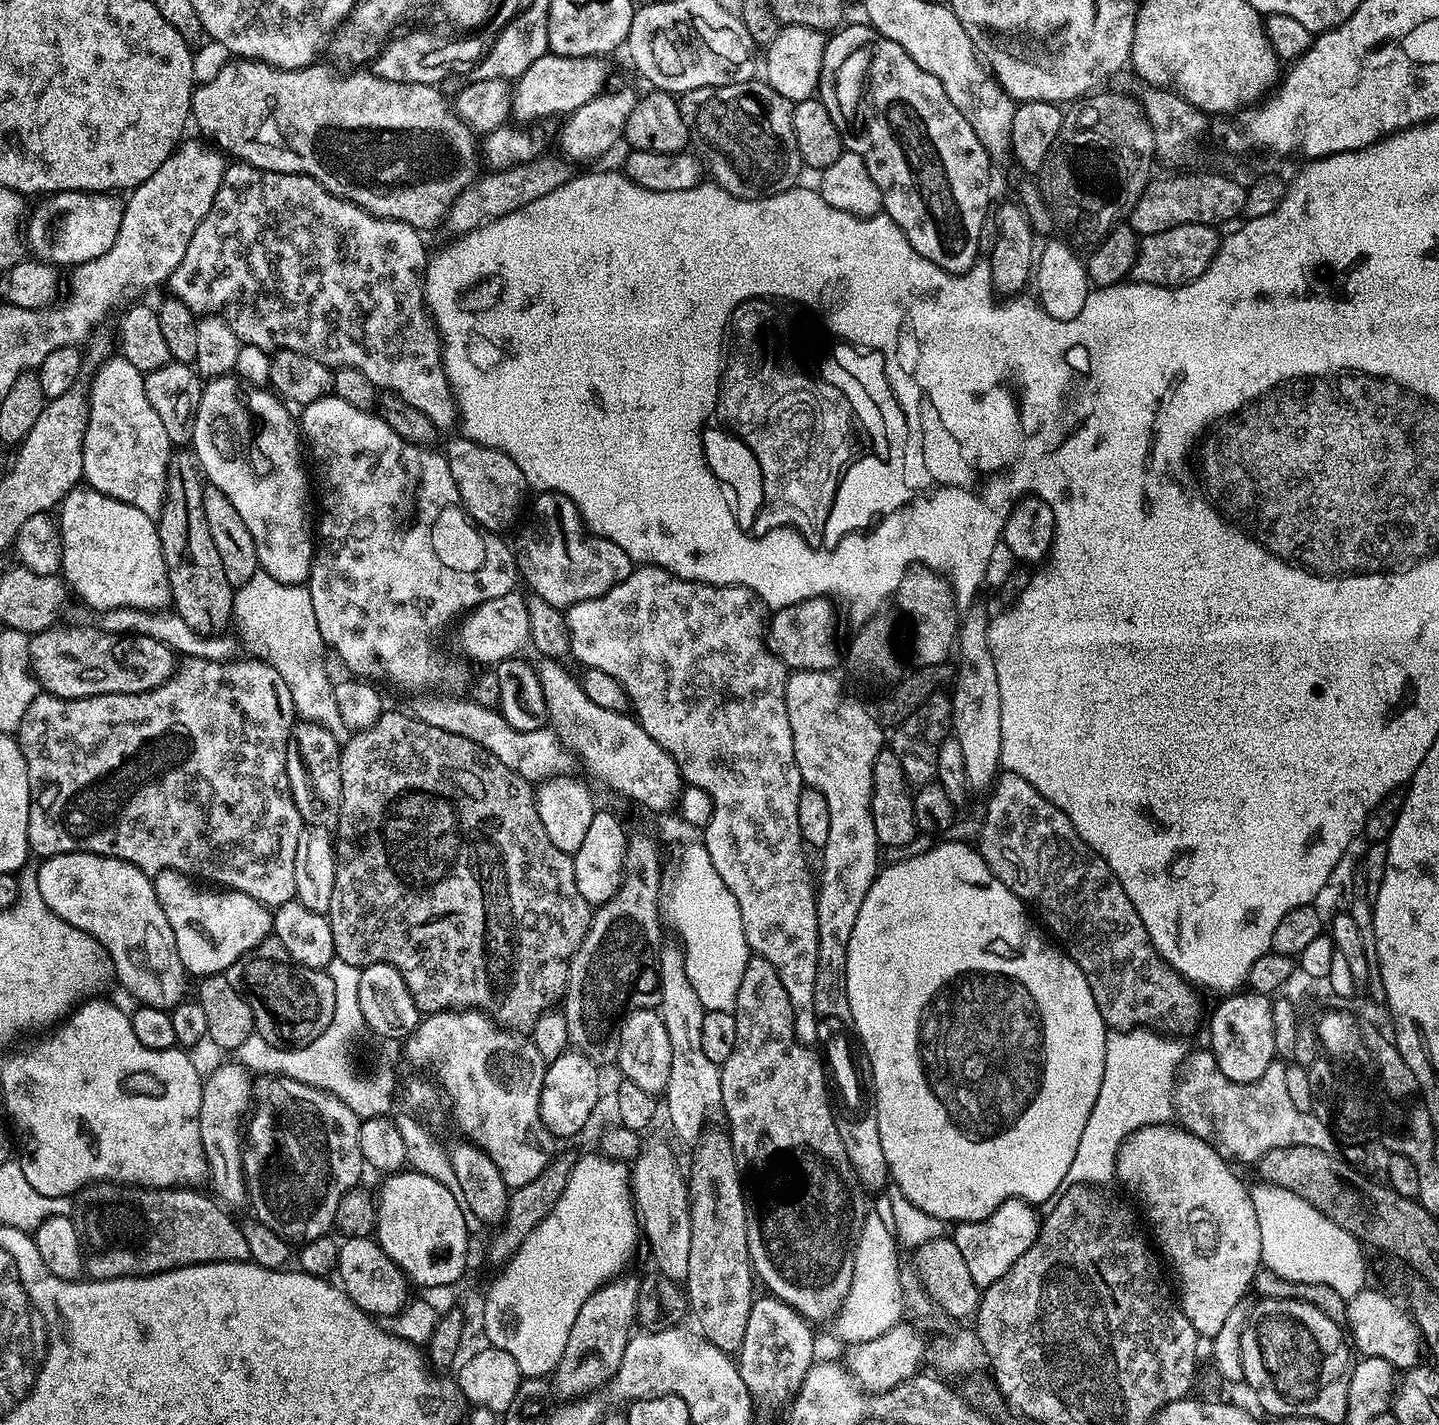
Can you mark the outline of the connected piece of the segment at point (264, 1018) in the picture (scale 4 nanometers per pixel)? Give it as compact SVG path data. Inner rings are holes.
M275 938L263 940L227 970L230 986L246 998L254 1014L254 1032L280 1048L302 1047L318 1038L334 1018L334 983L318 968L293 964L286 946Z

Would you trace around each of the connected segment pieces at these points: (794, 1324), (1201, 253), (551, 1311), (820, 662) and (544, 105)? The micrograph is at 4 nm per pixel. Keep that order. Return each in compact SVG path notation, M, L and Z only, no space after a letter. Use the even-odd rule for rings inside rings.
M771 1294L753 1299L750 1318L746 1318L746 1338L742 1338L742 1346L738 1353L738 1367L742 1374L742 1382L746 1382L746 1390L757 1405L765 1404L768 1408L780 1408L796 1399L796 1392L802 1386L806 1374L812 1369L816 1352L816 1344L812 1341L813 1325L795 1312L790 1305L784 1304Z
M1187 224L1186 226L1174 226L1170 230L1162 230L1162 234L1150 234L1139 237L1140 245L1138 254L1134 258L1131 279L1137 284L1153 284L1163 288L1176 288L1179 284L1189 284L1194 278L1198 278L1210 266L1214 254L1220 248L1221 233L1210 224Z
M605 1154L581 1155L574 1170L570 1170L570 1182L566 1182L562 1198L554 1202L554 1210L550 1210L550 1214L534 1226L526 1242L522 1242L512 1259L503 1265L504 1273L487 1285L486 1292L526 1292L526 1300L530 1300L536 1308L534 1312L540 1314L540 1330L556 1330L558 1350L564 1349L570 1326L574 1326L574 1318L578 1318L578 1310L582 1310L582 1302L586 1302L586 1298L590 1298L590 1294L597 1292L604 1284L617 1279L631 1262L636 1243L641 1243L642 1231L633 1204L630 1176L624 1168L621 1161Z
M815 596L773 611L770 616L770 644L780 661L797 672L832 672L842 660L842 648L836 645L836 608L827 596Z
M553 56L538 58L526 74L515 81L512 101L512 116L520 122L538 122L544 117L558 112L570 114L595 96L605 91L608 80L608 68L598 56Z

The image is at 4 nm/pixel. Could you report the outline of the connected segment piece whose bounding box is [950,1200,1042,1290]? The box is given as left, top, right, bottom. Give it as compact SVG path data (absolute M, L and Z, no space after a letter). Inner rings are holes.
M1007 1200L1002 1202L985 1220L965 1220L955 1225L956 1233L950 1239L962 1254L970 1278L974 1278L977 1288L989 1288L998 1278L1002 1278L1034 1246L1040 1233L1042 1216L1027 1200Z

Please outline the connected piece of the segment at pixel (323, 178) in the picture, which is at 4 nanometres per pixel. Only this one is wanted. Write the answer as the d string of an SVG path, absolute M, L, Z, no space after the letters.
M232 58L222 70L218 70L215 78L210 82L199 85L192 94L191 119L202 131L206 132L229 157L237 161L250 164L255 168L261 168L267 172L281 172L282 174L298 174L309 176L317 180L328 192L341 196L359 208L364 208L374 216L381 216L387 220L401 220L410 226L427 230L435 224L443 225L452 204L466 187L464 180L464 156L472 152L473 129L468 126L456 114L453 105L444 101L444 96L439 87L430 84L399 84L390 82L372 75L368 70L356 70L353 76L344 76L341 80L335 80L320 62L313 62L306 68L299 70L285 70L273 68L271 64L264 64L261 60L246 60L243 58Z

